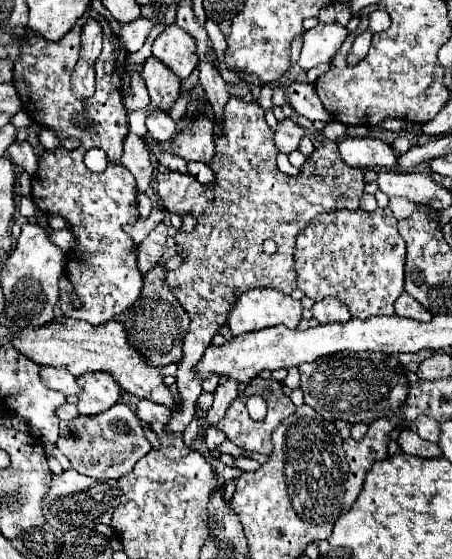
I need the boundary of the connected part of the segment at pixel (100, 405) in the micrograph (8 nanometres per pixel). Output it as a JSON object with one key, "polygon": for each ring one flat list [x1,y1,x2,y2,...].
{"polygon":[[90,372,78,378,82,392,78,396,80,414,94,416,98,412,106,412,120,398,120,384,106,372]]}

